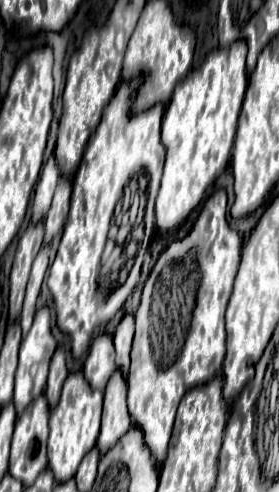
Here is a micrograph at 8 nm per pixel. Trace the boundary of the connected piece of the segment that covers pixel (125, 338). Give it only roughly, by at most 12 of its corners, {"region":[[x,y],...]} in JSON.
{"region":[[125,314],[113,336],[117,368],[127,376],[133,314]]}

